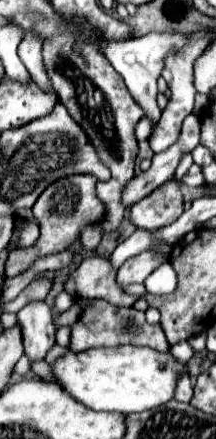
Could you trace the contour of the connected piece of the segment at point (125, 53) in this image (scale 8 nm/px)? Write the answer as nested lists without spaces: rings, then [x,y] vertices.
[[[167,31],[167,33],[151,33],[143,37],[133,37],[129,41],[105,41],[103,53],[111,61],[111,65],[117,69],[117,73],[125,79],[125,85],[129,87],[131,95],[135,95],[135,101],[147,111],[147,117],[153,117],[153,121],[159,121],[161,109],[157,107],[155,101],[155,83],[163,71],[165,57],[171,53],[177,53],[181,47],[187,45],[191,33],[181,33],[181,31]]]

